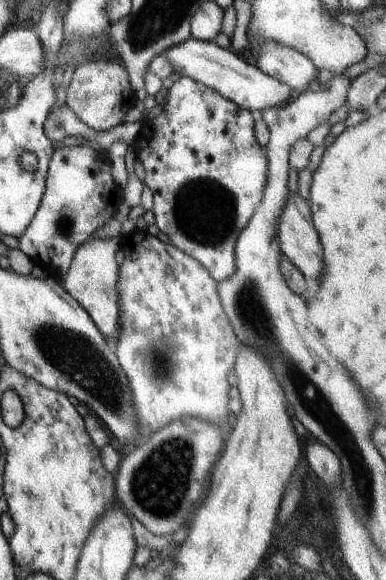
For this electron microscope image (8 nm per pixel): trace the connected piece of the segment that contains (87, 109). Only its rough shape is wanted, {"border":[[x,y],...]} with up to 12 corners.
{"border":[[75,68],[66,105],[90,129],[122,125],[135,104],[126,70]]}

